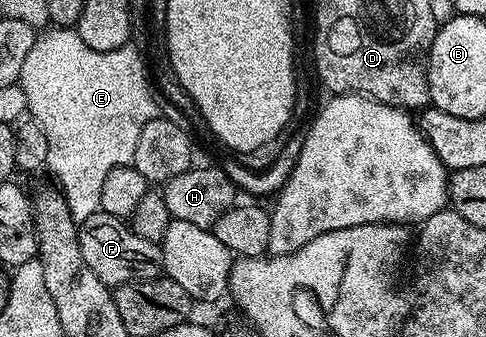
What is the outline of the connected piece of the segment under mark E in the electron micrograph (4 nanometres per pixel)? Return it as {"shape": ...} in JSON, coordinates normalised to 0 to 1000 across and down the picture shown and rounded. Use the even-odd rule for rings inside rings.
{"shape":[[[111,77],[78,101],[72,134],[64,134],[64,151],[47,178],[39,252],[51,279],[58,338],[84,374],[86,395],[97,407],[97,507],[109,516],[107,540],[121,558],[138,620],[160,656],[208,623],[204,573],[210,570],[220,513],[228,513],[228,501],[239,496],[263,496],[272,487],[278,430],[286,430],[286,395],[294,395],[294,371],[327,341],[325,285],[302,220],[300,166],[292,145],[288,151],[274,136],[259,134],[226,151],[187,145],[171,134],[171,110],[163,110],[156,89]]]}

